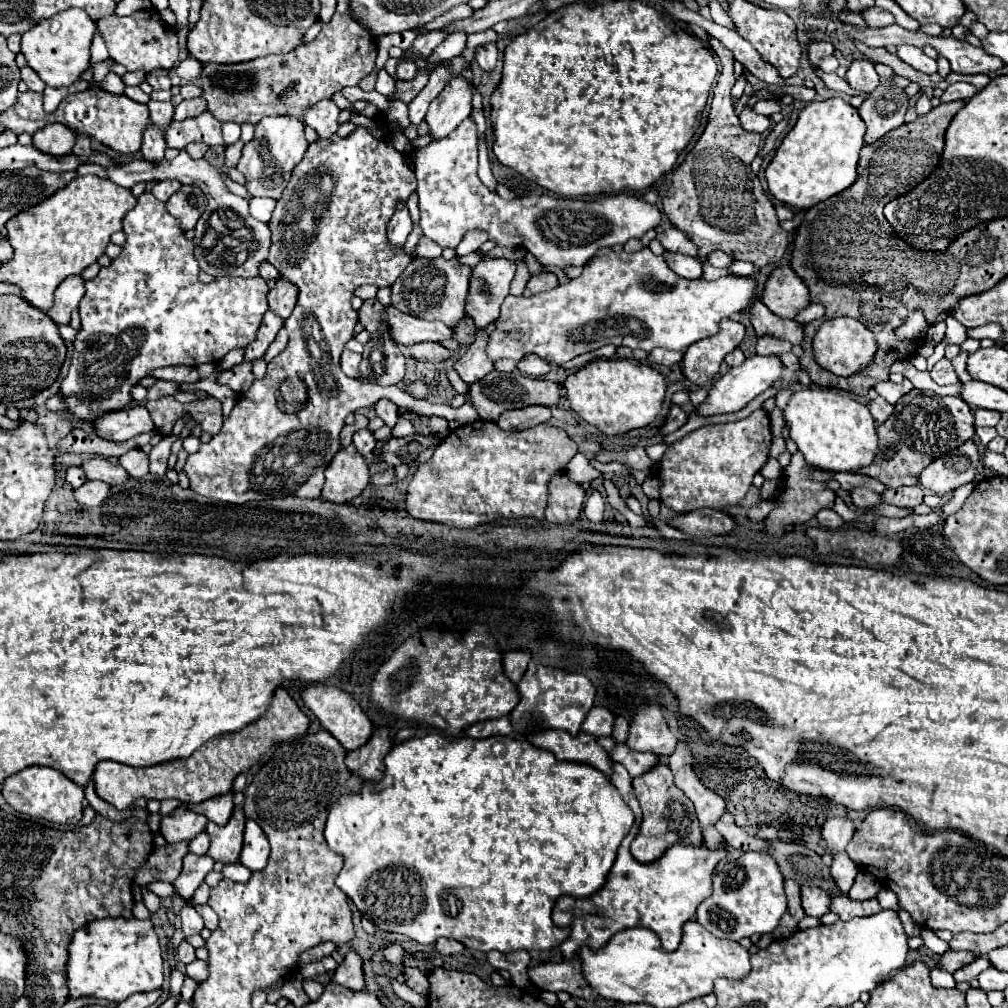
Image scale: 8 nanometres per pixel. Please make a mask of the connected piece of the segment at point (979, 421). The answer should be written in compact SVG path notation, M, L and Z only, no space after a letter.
M975 410L975 426L995 426L1001 418L1001 412L995 410Z

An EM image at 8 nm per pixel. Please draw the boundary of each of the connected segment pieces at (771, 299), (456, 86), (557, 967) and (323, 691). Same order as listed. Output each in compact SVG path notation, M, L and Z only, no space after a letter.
M777 266L771 272L761 300L773 314L781 318L795 318L799 310L807 308L811 302L805 282L797 278L791 266Z
M453 78L447 82L443 92L431 102L425 122L429 124L429 134L437 140L455 130L471 114L473 86L467 78Z
M563 960L563 962L549 962L549 964L539 964L535 968L529 968L529 978L531 982L549 992L559 992L565 990L571 996L583 998L583 1000L597 1000L599 996L595 990L587 986L587 980L583 978L581 972L581 962L575 960Z
M311 684L303 694L301 694L305 706L319 718L323 728L331 732L347 750L357 750L365 746L371 736L373 736L373 724L365 716L365 712L359 708L359 704L341 688L337 686L325 686L325 684Z

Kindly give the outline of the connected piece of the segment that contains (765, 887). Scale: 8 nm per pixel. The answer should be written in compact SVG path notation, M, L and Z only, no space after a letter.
M745 852L713 876L713 892L697 908L697 922L717 938L741 940L753 934L773 932L785 912L785 878L777 862L763 852Z

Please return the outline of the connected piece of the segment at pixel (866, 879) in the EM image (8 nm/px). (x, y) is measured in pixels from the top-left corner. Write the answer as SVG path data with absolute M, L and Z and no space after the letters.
M859 872L853 888L849 890L849 896L853 900L869 900L869 898L875 898L879 894L879 890L881 890L881 886L879 886L879 882L875 882L873 874Z

